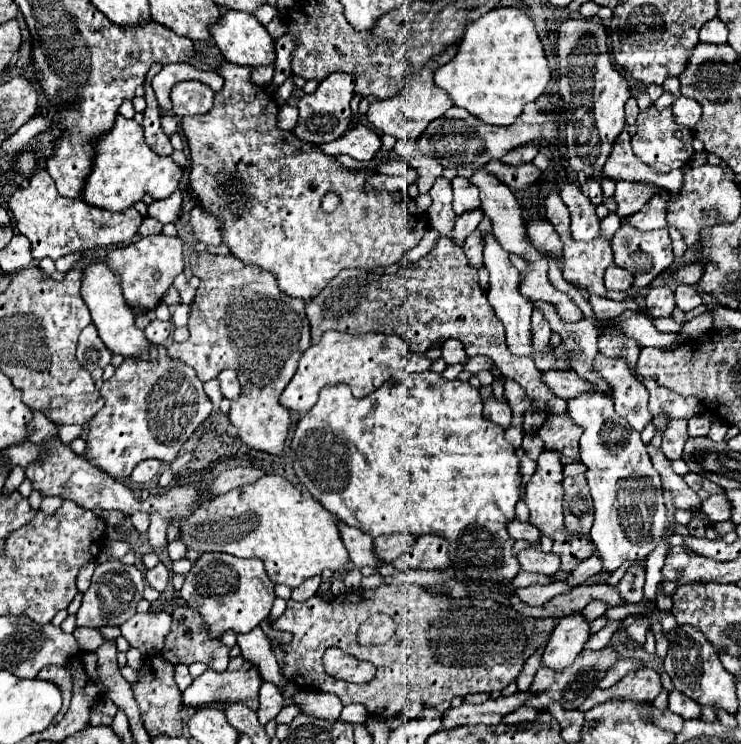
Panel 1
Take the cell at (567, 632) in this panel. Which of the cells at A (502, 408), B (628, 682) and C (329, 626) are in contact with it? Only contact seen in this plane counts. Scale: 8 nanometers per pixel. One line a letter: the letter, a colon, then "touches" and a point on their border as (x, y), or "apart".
A: apart
B: apart
C: touches (551, 632)

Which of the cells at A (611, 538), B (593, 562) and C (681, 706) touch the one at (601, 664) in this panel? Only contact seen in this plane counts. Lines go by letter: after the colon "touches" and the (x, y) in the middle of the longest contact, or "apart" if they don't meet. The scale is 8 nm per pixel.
A: apart
B: apart
C: apart

